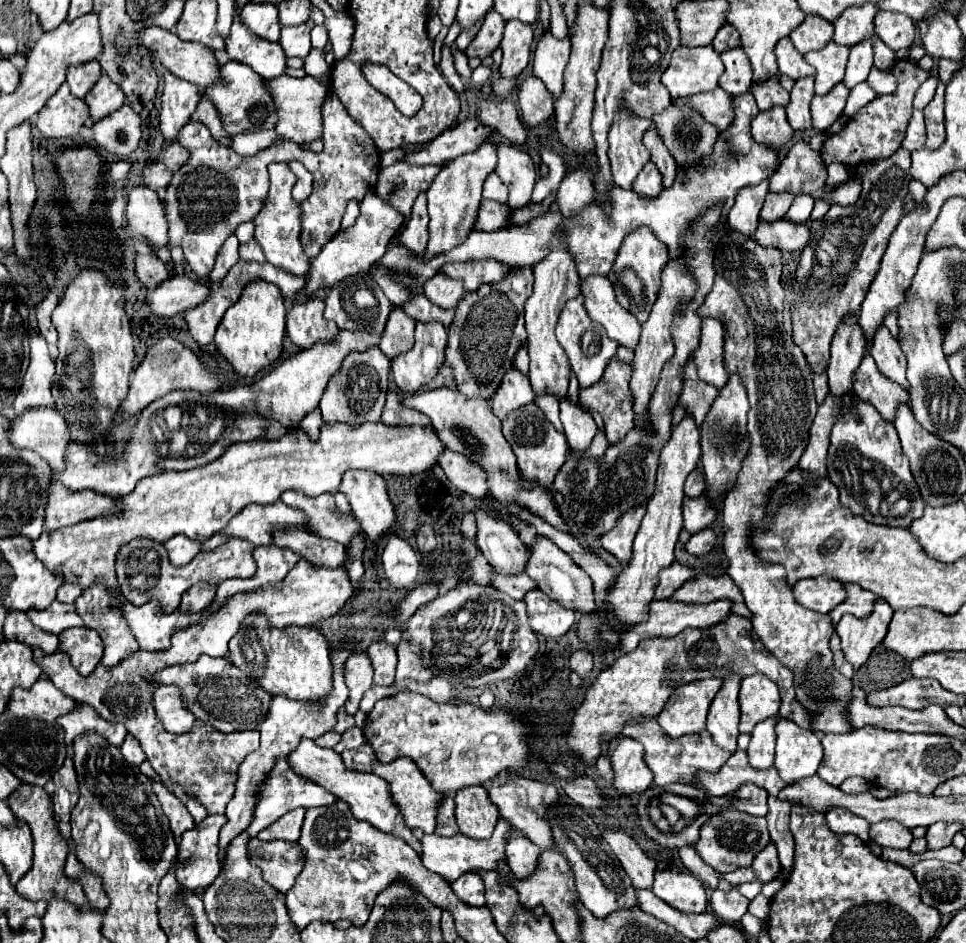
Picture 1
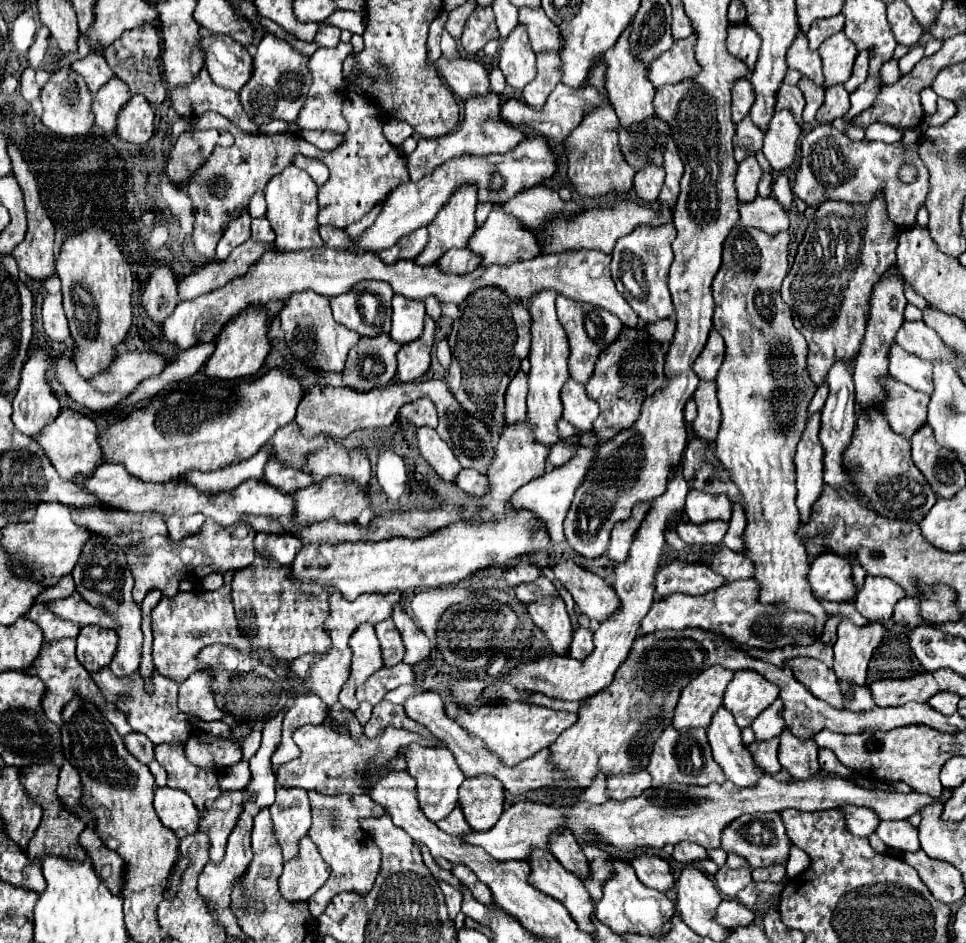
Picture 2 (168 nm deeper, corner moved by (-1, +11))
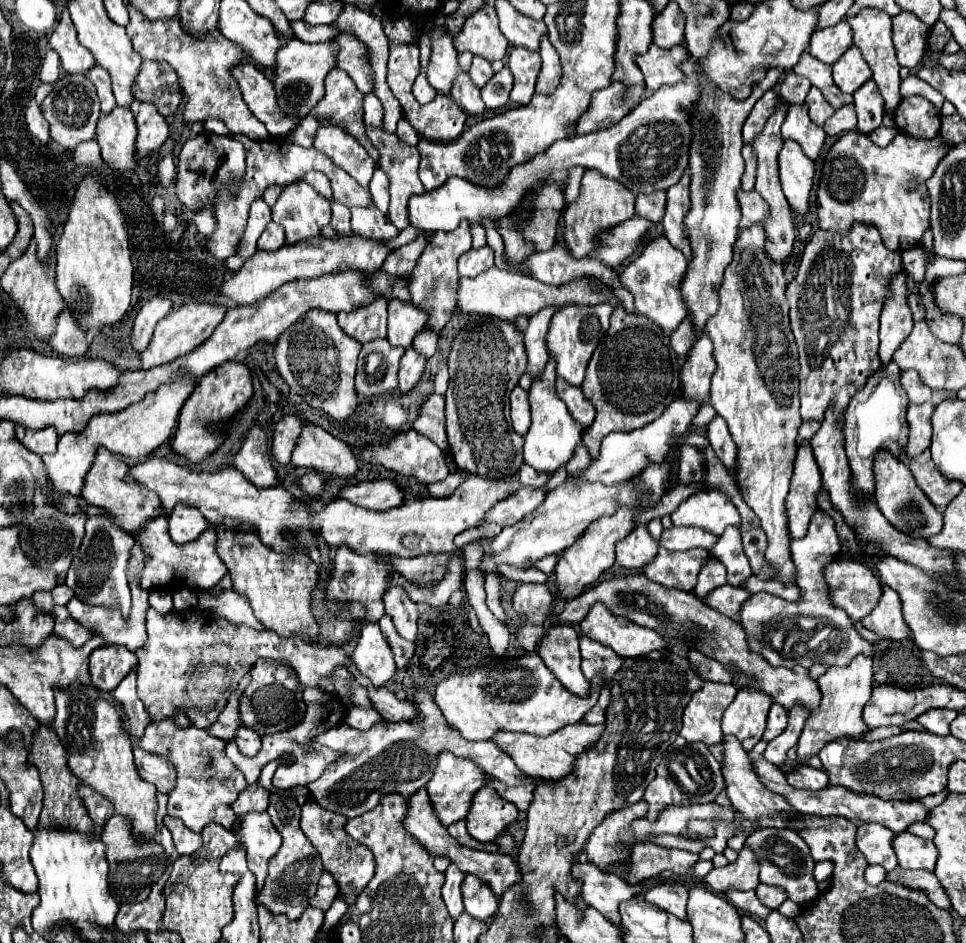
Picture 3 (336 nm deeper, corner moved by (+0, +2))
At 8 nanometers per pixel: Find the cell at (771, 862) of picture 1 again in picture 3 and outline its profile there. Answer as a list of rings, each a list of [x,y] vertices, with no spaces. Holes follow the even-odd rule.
[[[759,885],[757,887],[757,897],[759,897],[759,901],[763,903],[763,905],[767,905],[767,907],[771,907],[771,909],[777,909],[785,899],[787,899],[787,893],[783,891],[783,889],[777,889],[777,887],[773,887],[773,885]]]

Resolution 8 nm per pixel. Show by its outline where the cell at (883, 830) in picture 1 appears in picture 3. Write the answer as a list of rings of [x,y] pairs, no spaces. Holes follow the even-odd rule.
[[[907,831],[897,833],[893,837],[893,851],[897,855],[899,867],[903,867],[903,869],[933,871],[933,865],[937,861],[937,849],[935,849],[933,841],[919,839]]]

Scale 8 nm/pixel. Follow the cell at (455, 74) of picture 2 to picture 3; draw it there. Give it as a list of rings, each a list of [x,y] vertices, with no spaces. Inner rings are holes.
[[[445,35],[441,39],[433,37],[431,47],[433,47],[433,53],[431,53],[429,69],[427,69],[429,83],[435,87],[437,93],[449,95],[451,87],[453,87],[453,83],[457,79],[457,75],[461,73],[453,41],[451,41],[449,35]]]

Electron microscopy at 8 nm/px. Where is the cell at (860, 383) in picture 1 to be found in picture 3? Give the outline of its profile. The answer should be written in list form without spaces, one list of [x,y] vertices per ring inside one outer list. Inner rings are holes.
[[[921,403],[921,405],[909,405],[907,407],[907,425],[909,425],[909,441],[903,447],[905,459],[915,457],[917,453],[923,453],[925,447],[929,447],[931,441],[931,413],[933,405],[931,403]]]

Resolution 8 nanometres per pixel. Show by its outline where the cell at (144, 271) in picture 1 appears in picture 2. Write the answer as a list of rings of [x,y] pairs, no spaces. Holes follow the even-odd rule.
[[[158,268],[142,294],[142,306],[148,314],[148,318],[156,324],[164,322],[170,312],[174,312],[178,304],[178,292],[176,292],[176,278],[168,268]]]

